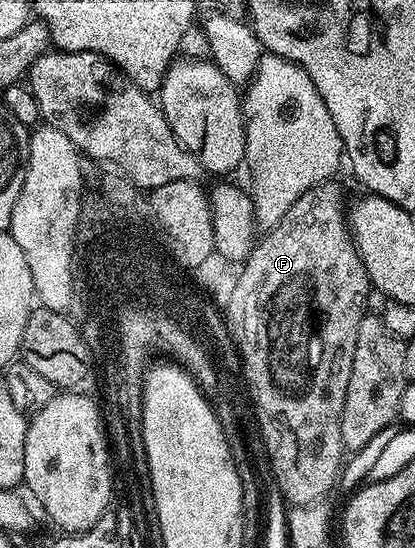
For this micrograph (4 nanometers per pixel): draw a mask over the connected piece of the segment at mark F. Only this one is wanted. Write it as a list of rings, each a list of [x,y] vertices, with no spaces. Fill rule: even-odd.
[[[335,183],[318,184],[310,188],[305,194],[301,194],[301,198],[297,198],[297,202],[293,202],[293,206],[289,206],[285,218],[281,218],[281,222],[273,225],[268,231],[271,233],[263,241],[260,239],[252,247],[250,256],[240,267],[244,268],[240,270],[239,277],[236,278],[235,285],[231,288],[231,297],[227,300],[227,310],[225,308],[226,331],[235,339],[235,348],[239,351],[240,358],[243,359],[241,379],[252,384],[255,398],[259,400],[263,428],[266,428],[266,437],[261,441],[261,444],[265,449],[266,458],[268,456],[271,459],[272,466],[275,467],[274,481],[277,484],[285,484],[285,480],[289,480],[289,476],[285,474],[289,468],[293,468],[293,470],[299,468],[299,470],[305,470],[305,472],[309,468],[309,472],[311,472],[311,490],[313,492],[305,492],[307,496],[288,498],[286,503],[291,506],[318,505],[323,500],[323,496],[330,494],[331,487],[333,489],[336,487],[341,475],[341,469],[345,463],[345,449],[341,438],[341,414],[345,406],[345,394],[349,390],[349,378],[353,370],[353,356],[357,350],[357,334],[363,317],[368,311],[367,295],[372,295],[373,292],[371,280],[367,277],[363,260],[359,256],[358,248],[355,247],[355,237],[351,234],[349,212],[345,204],[343,208],[343,188]]]

